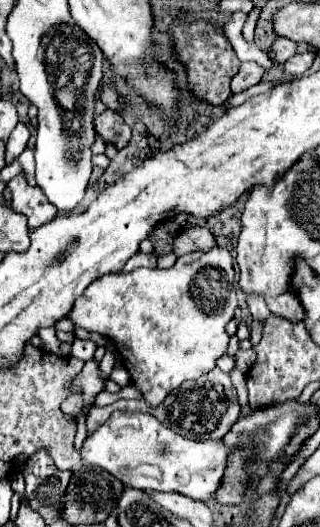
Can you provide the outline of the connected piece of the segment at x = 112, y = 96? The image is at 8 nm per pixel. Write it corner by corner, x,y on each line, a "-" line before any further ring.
108,85
102,87
102,101
106,103
108,109
116,109
118,111
118,93
114,89
110,89

